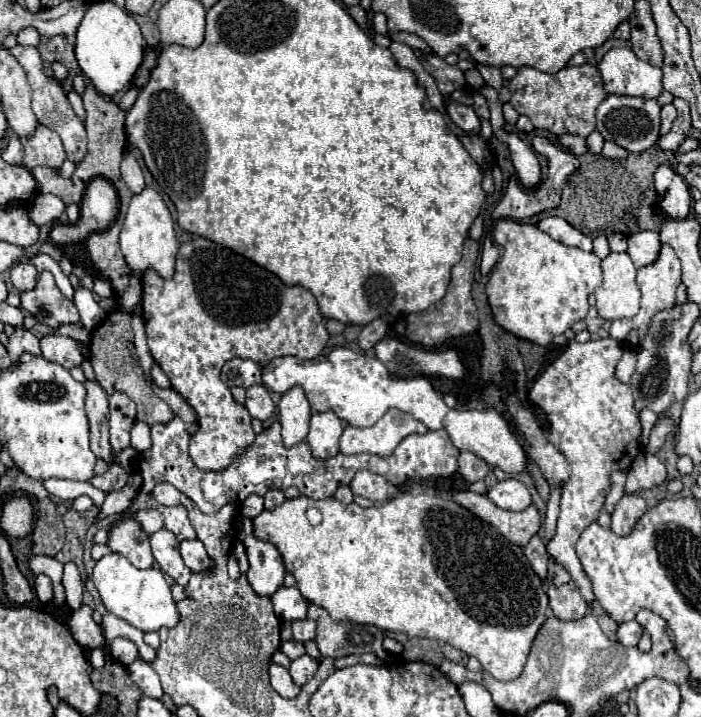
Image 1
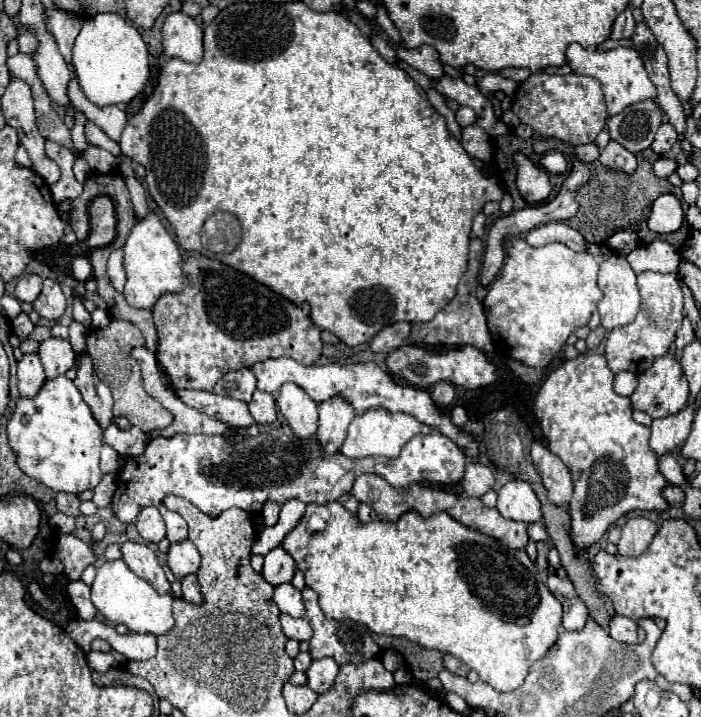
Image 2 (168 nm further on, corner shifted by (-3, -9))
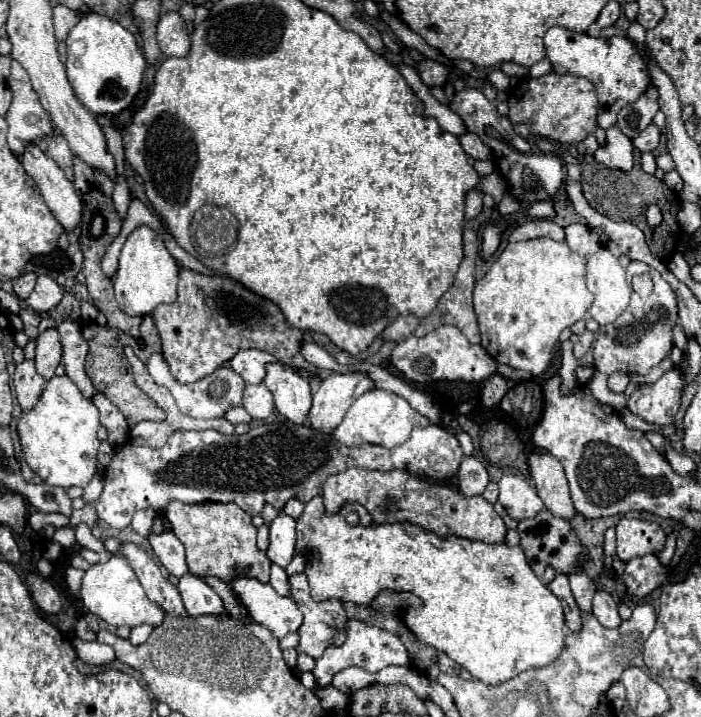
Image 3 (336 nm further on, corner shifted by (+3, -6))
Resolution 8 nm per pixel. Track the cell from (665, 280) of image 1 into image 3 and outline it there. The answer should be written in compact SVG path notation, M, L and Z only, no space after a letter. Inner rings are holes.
M630 262L626 268L628 276L642 276L648 274L652 278L654 290L650 296L642 300L632 300L632 306L612 324L606 324L598 330L596 344L594 344L594 364L596 370L610 376L612 372L626 372L626 374L648 374L650 368L658 366L658 362L670 356L672 350L672 330L678 322L678 306L676 294L670 284L650 266L644 262Z

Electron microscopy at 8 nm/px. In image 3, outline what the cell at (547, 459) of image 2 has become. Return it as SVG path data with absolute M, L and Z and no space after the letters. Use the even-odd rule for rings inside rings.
M544 452L544 454L530 454L528 466L530 466L530 476L534 480L536 492L546 504L546 508L554 516L570 520L576 514L576 510L568 494L568 482L562 464L552 454Z

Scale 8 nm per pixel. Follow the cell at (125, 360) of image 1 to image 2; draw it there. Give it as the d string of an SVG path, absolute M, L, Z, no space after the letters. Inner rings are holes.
M112 319L112 323L104 329L92 329L88 333L88 353L92 355L94 361L94 371L96 375L110 387L112 397L114 397L114 415L124 415L128 421L142 429L144 433L150 433L158 427L168 427L172 423L172 413L164 409L156 399L152 399L144 387L142 387L142 377L140 377L140 367L136 359L130 355L132 347L142 347L144 337L140 329L128 321Z

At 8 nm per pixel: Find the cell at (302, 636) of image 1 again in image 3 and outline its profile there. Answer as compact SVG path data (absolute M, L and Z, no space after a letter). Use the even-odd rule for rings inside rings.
M234 578L232 590L248 614L258 624L266 626L276 638L284 638L300 628L302 612L296 602L278 596L270 584L262 584L254 578Z

